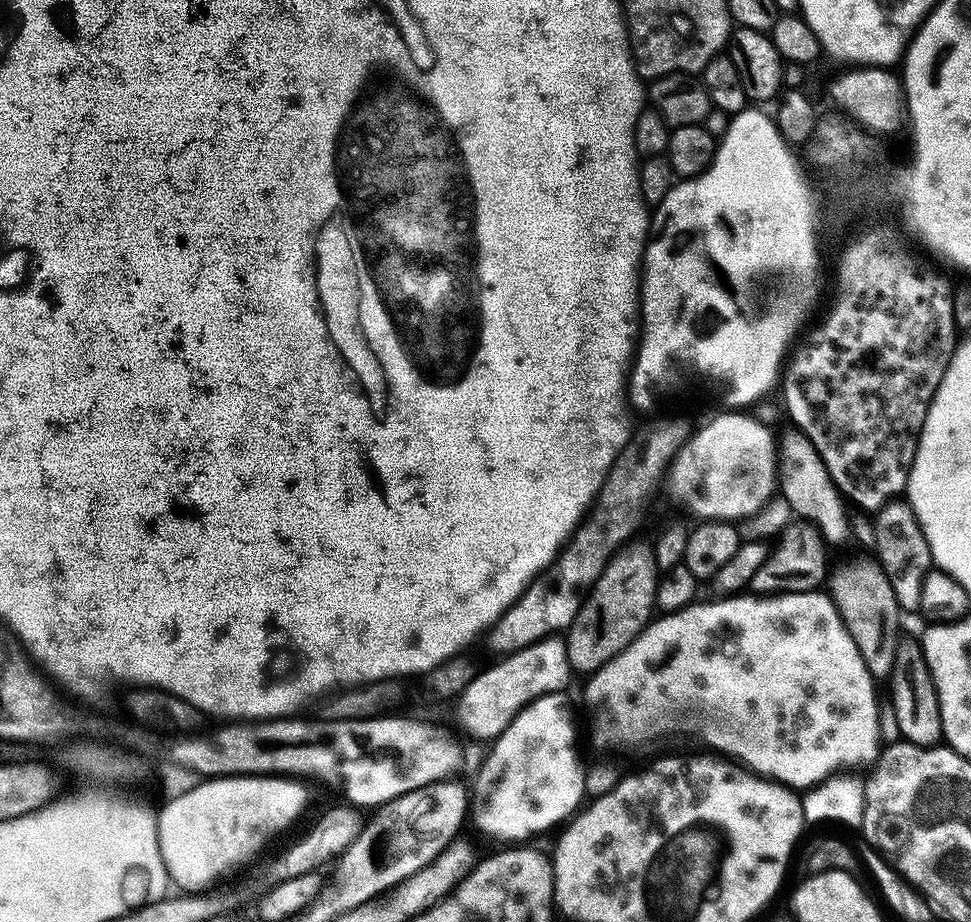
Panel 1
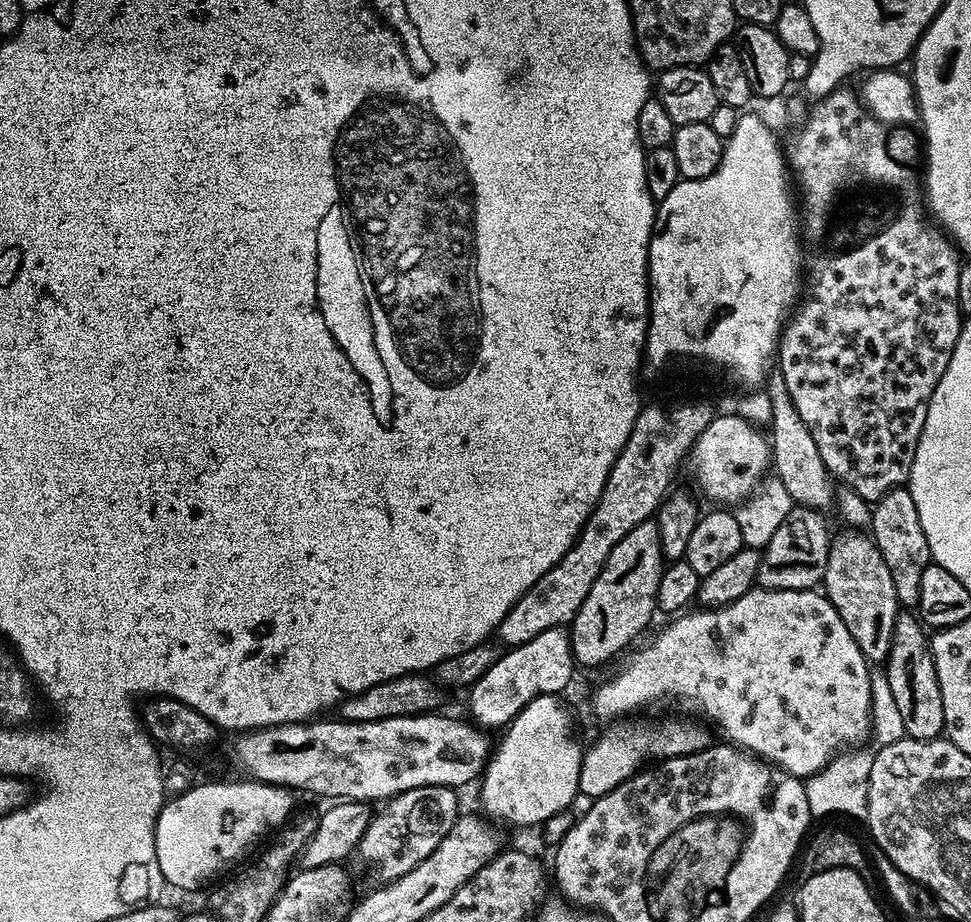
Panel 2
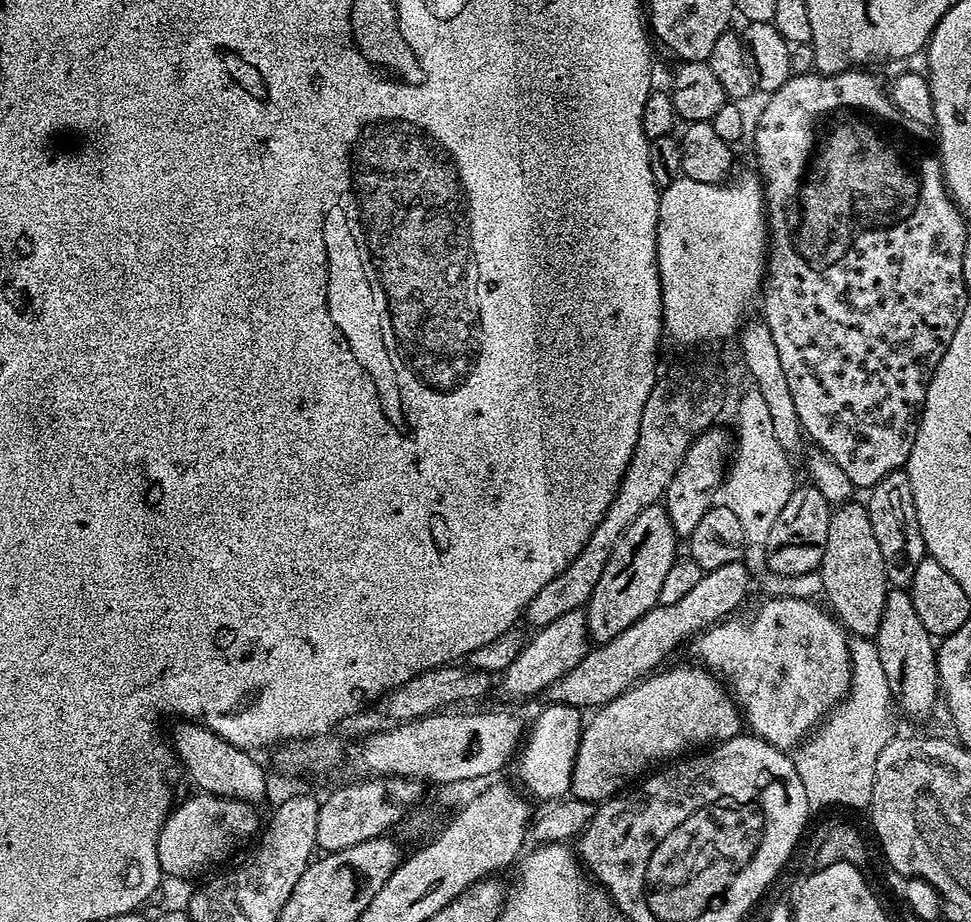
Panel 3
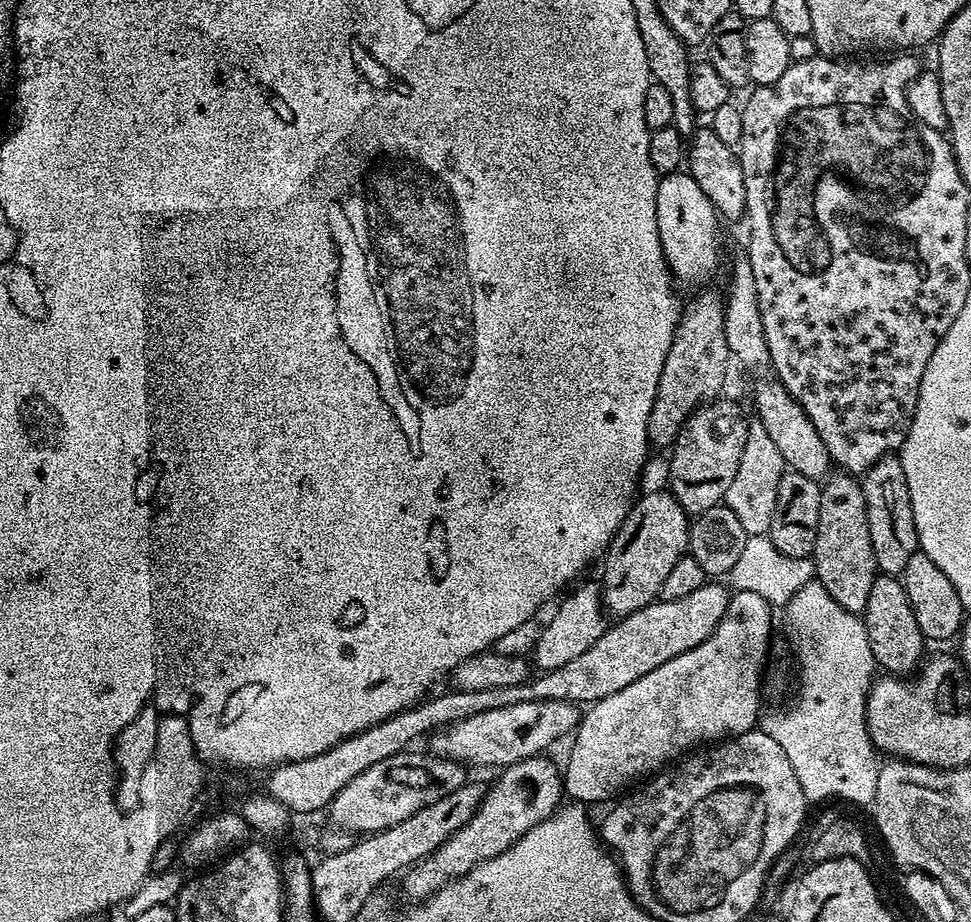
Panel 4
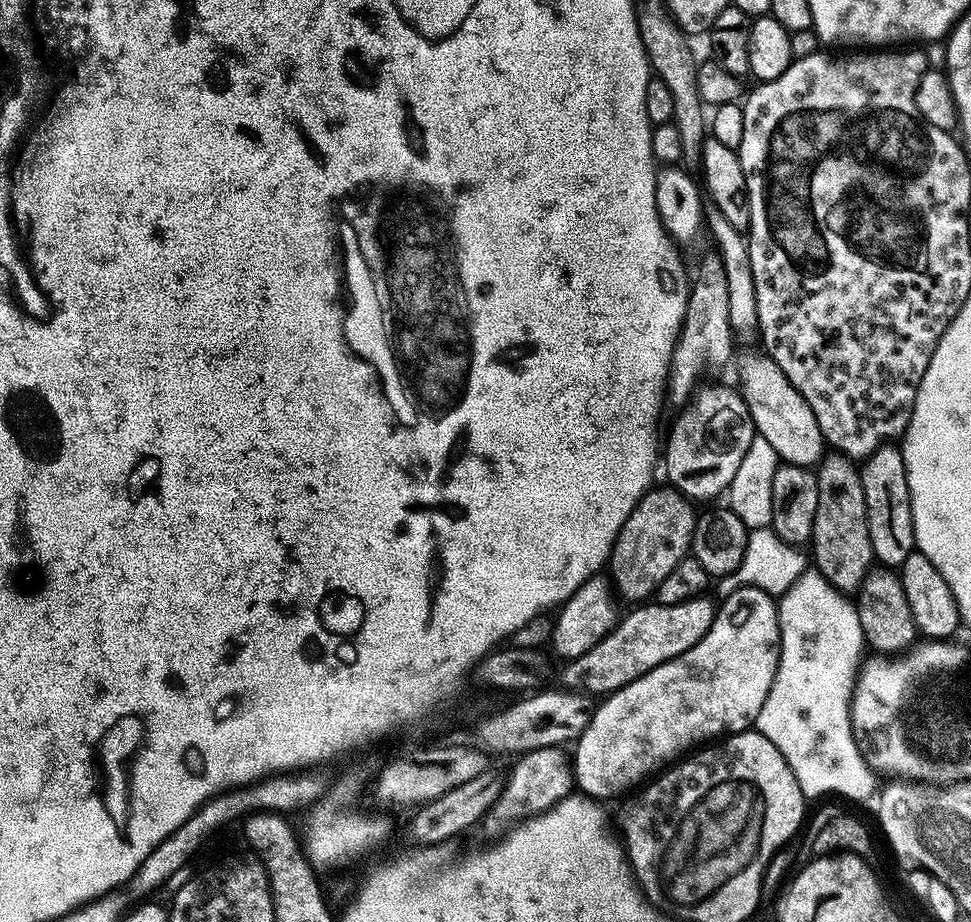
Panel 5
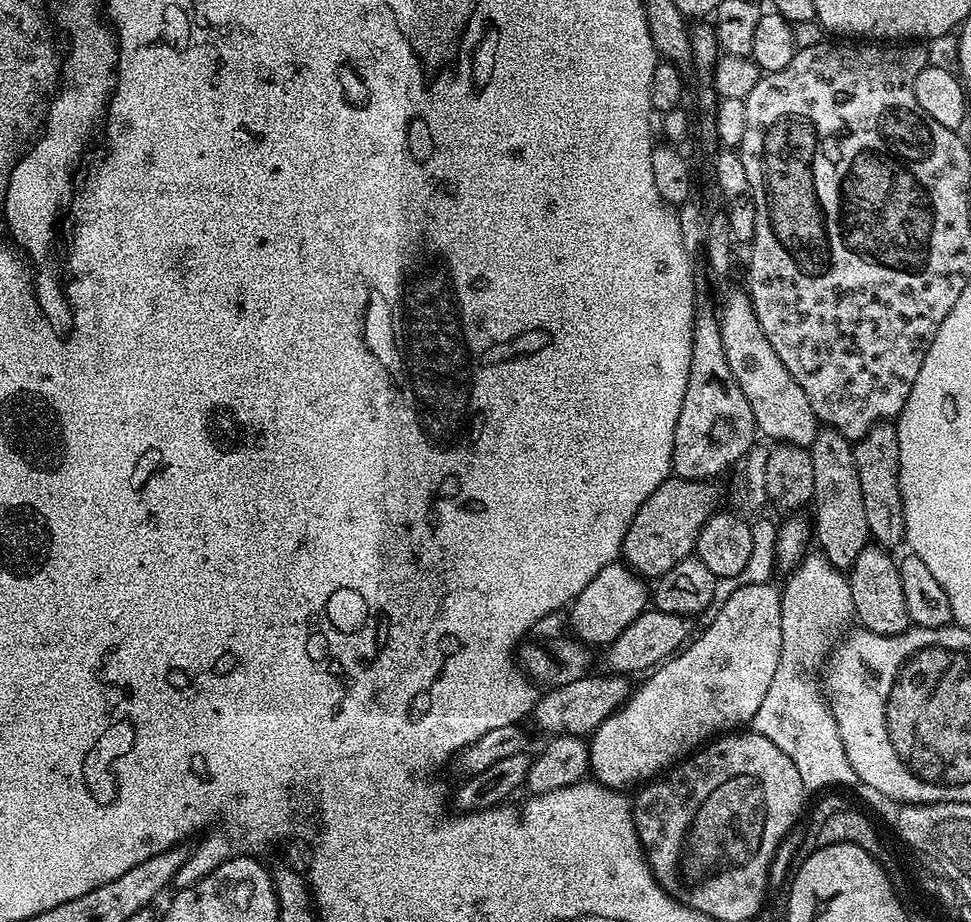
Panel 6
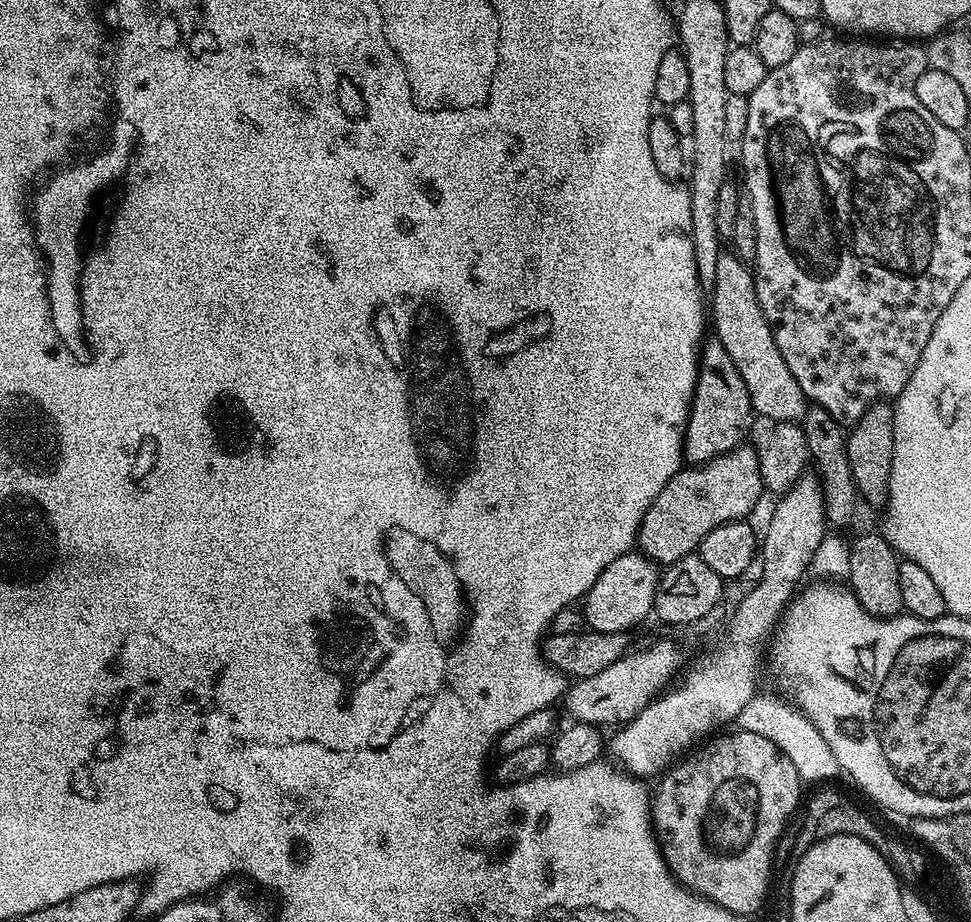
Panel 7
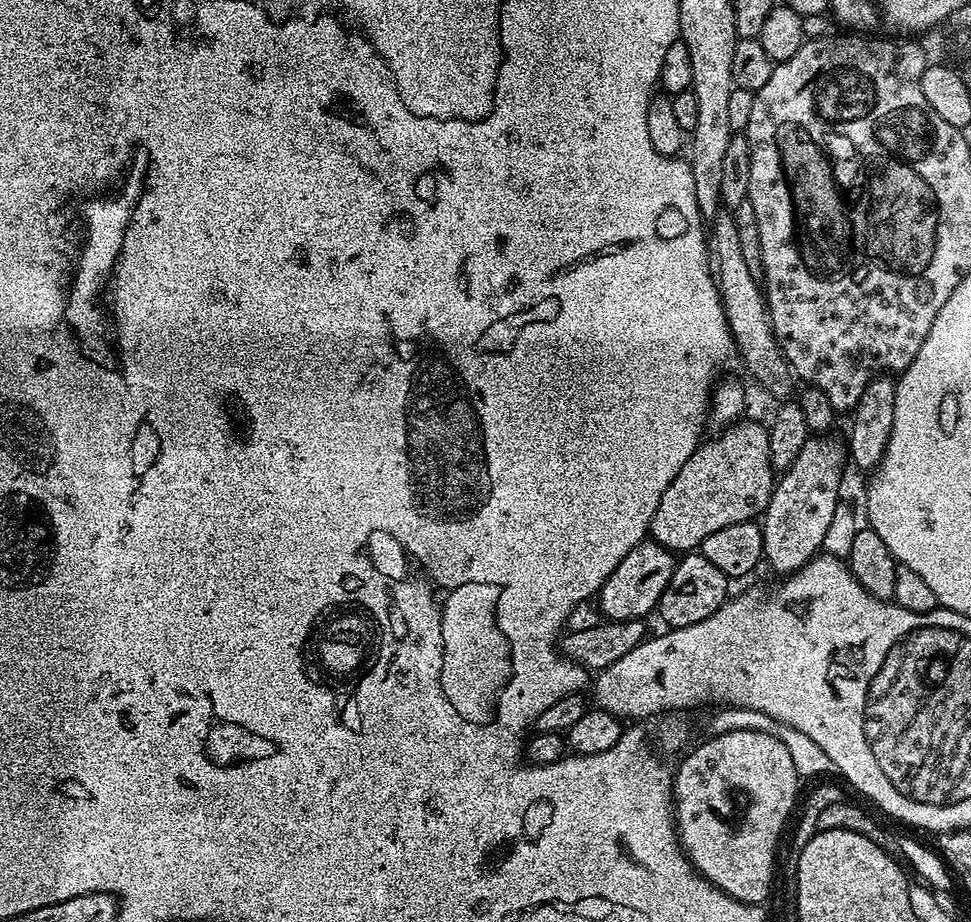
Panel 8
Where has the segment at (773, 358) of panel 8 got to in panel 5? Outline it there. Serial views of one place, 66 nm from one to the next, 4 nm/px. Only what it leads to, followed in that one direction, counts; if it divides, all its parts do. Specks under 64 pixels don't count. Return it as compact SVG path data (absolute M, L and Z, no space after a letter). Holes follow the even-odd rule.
M763 351L739 353L735 361L739 374L738 391L750 410L757 435L772 445L783 463L804 467L817 465L824 456L824 435L819 429L814 410L810 409L802 394L794 389L778 364Z

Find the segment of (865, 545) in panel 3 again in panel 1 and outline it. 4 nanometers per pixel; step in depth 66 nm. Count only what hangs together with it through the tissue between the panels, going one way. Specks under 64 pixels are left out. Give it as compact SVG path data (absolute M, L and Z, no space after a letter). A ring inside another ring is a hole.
M871 562L871 564L864 564L861 568L850 568L848 570L840 570L838 572L833 571L830 576L830 584L832 580L832 588L830 587L830 595L832 600L836 603L836 608L839 609L841 616L844 617L844 622L847 624L848 629L850 630L852 637L854 638L856 645L858 646L860 653L862 654L864 661L866 662L866 666L872 672L873 677L881 678L880 676L888 676L892 671L896 668L896 660L898 664L898 657L901 655L902 647L900 648L900 616L902 617L902 609L900 603L898 602L898 598L894 594L894 586L891 581L888 580L888 574L884 572L883 568L880 564L876 562Z

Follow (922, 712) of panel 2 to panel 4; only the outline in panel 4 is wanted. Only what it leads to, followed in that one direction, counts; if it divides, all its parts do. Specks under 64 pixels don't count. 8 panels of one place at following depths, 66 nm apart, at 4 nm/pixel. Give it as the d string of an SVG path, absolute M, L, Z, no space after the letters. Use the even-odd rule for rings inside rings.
M883 574L877 575L874 586L870 586L870 598L866 598L862 619L866 630L866 638L870 642L872 656L881 669L885 668L883 670L885 673L908 674L921 663L922 657L925 655L923 652L924 647L926 647L926 641L922 630L918 626L918 618L914 618L914 610L910 606L910 598L906 598L906 590L903 583L897 577Z

